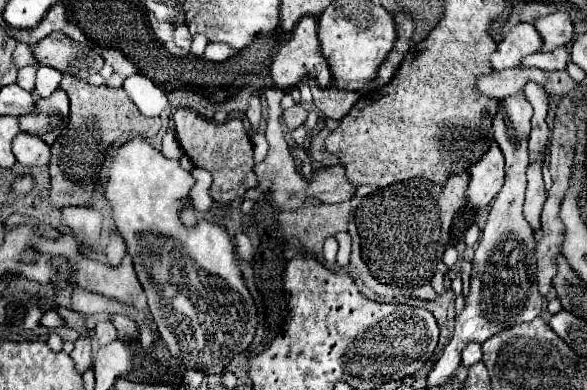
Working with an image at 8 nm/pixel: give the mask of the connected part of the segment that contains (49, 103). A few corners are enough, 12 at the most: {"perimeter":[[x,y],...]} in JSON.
{"perimeter":[[64,90],[40,98],[32,114],[20,116],[22,132],[48,146],[68,124]]}

